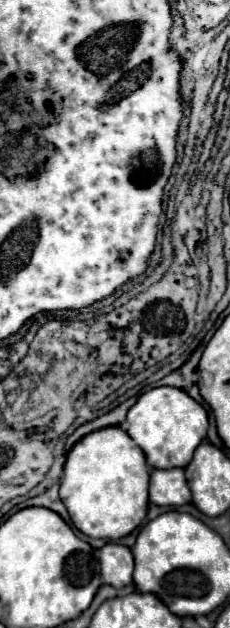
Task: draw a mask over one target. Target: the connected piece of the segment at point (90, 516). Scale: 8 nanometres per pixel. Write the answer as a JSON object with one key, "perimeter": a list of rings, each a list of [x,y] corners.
{"perimeter":[[[108,426],[86,434],[70,450],[64,464],[64,482],[60,482],[60,498],[82,534],[118,540],[136,530],[146,518],[148,478],[144,452],[120,426]]]}

